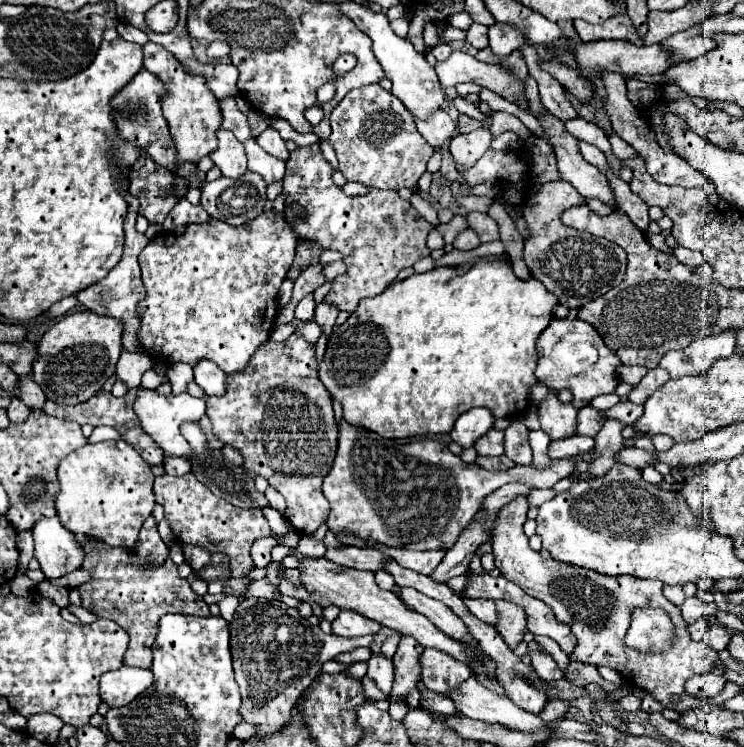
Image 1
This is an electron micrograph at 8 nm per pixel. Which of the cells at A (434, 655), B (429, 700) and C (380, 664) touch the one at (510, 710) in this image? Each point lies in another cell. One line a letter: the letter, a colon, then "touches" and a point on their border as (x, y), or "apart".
A: touches (457, 685)
B: touches (452, 702)
C: apart

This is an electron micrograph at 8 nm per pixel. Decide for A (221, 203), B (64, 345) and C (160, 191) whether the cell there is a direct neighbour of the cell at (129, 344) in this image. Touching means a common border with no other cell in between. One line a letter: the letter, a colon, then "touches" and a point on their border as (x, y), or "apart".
A: apart
B: touches (114, 318)
C: touches (133, 196)

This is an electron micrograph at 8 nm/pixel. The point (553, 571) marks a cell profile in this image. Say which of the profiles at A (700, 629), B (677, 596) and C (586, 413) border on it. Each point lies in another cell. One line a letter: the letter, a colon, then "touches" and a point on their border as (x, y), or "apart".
A: touches (692, 637)
B: touches (668, 599)
C: apart

